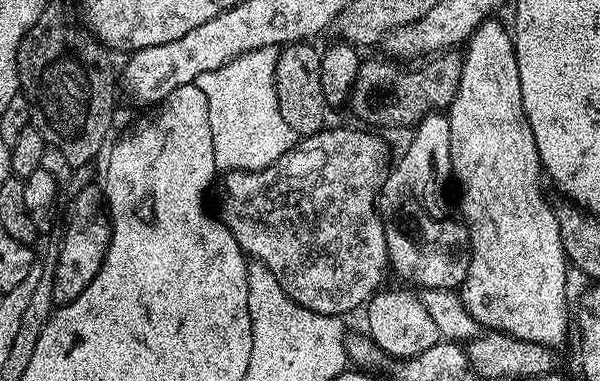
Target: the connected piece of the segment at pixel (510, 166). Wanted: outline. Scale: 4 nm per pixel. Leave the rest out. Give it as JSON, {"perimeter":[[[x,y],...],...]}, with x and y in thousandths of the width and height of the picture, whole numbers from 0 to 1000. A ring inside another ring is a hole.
{"perimeter":[[[830,47],[808,52],[783,94],[773,118],[770,150],[770,192],[767,194],[767,226],[760,236],[760,257],[747,286],[750,307],[750,339],[753,341],[753,462],[760,475],[760,493],[770,501],[770,556],[767,575],[775,588],[783,617],[783,685],[780,688],[780,719],[777,738],[767,759],[767,774],[780,824],[792,837],[805,864],[825,871],[843,871],[863,890],[877,890],[880,898],[903,900],[918,919],[930,911],[943,892],[943,869],[953,861],[953,787],[943,766],[943,706],[947,685],[943,659],[933,625],[933,593],[930,591],[928,554],[910,538],[903,517],[903,472],[907,454],[900,409],[893,394],[893,362],[883,339],[883,323],[877,318],[873,268],[867,247],[867,184],[860,173],[860,142],[857,139],[857,97],[852,76],[843,73],[830,55]]]}

